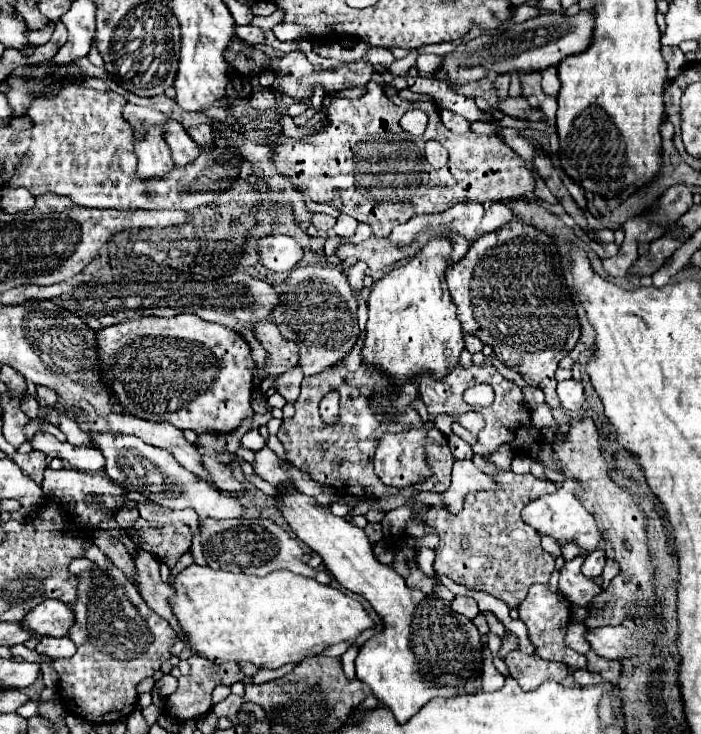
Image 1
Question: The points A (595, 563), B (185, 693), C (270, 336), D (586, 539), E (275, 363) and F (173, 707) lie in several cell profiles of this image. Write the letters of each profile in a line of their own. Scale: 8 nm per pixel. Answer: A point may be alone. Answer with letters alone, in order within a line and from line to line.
A
B F
C E
D

